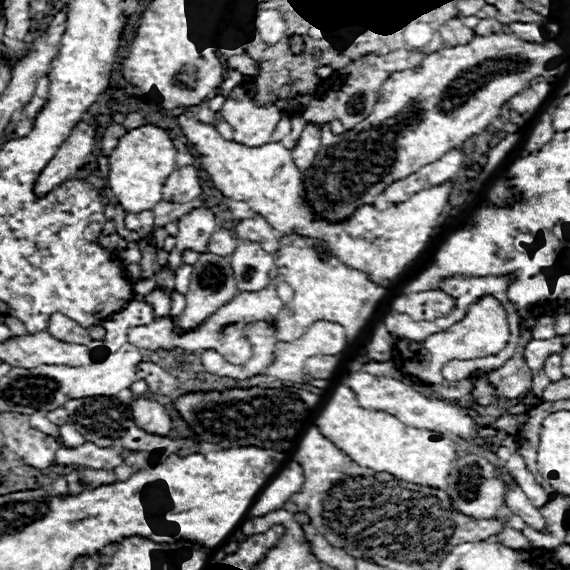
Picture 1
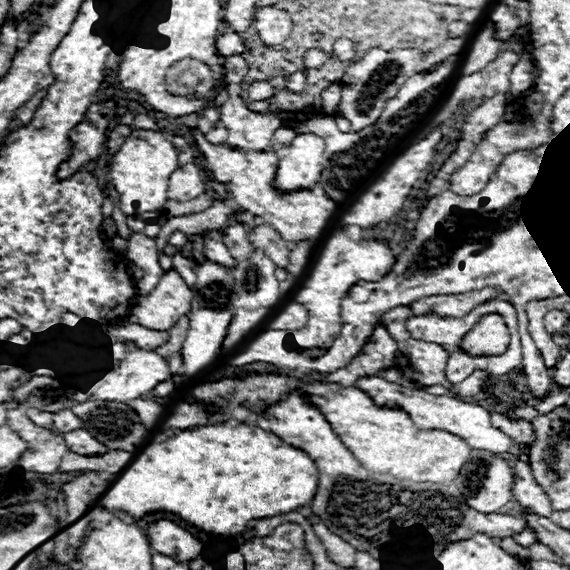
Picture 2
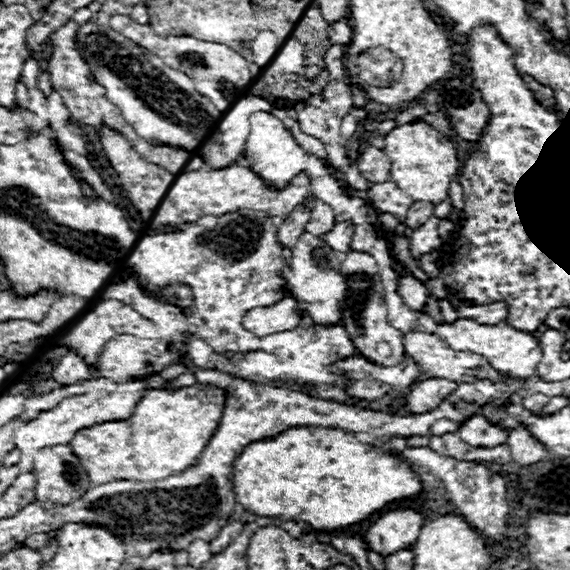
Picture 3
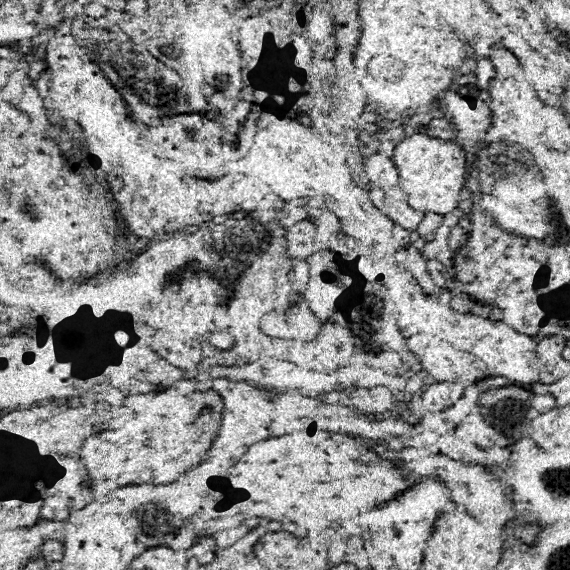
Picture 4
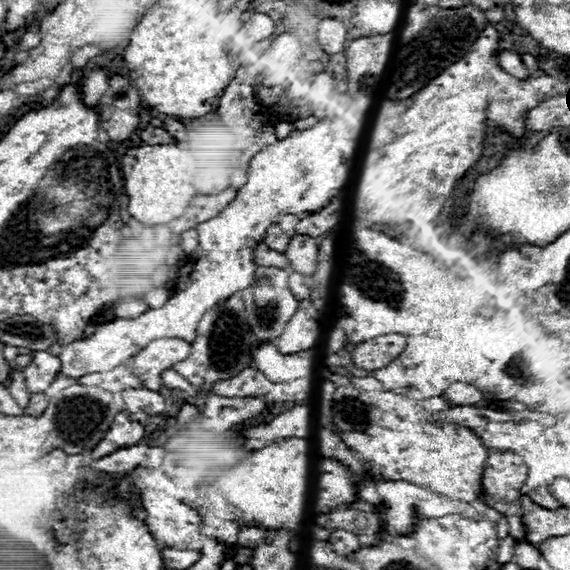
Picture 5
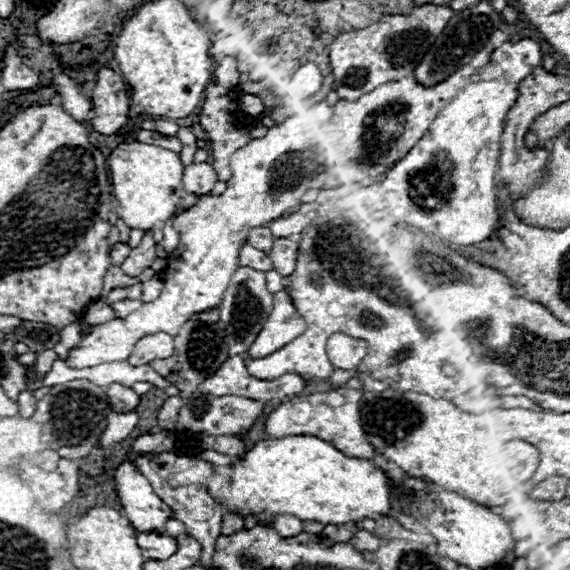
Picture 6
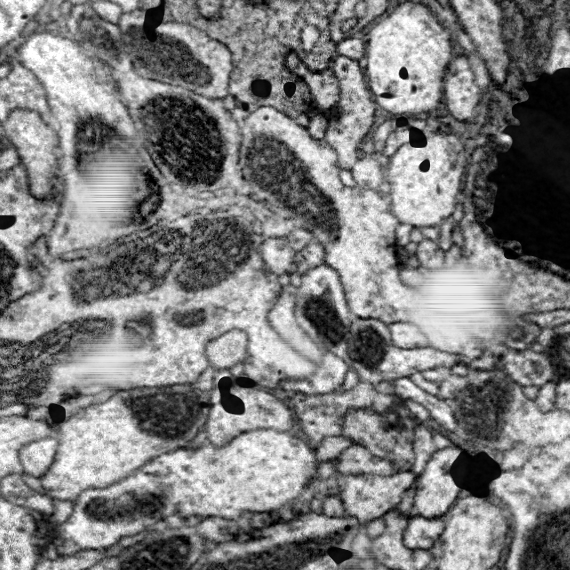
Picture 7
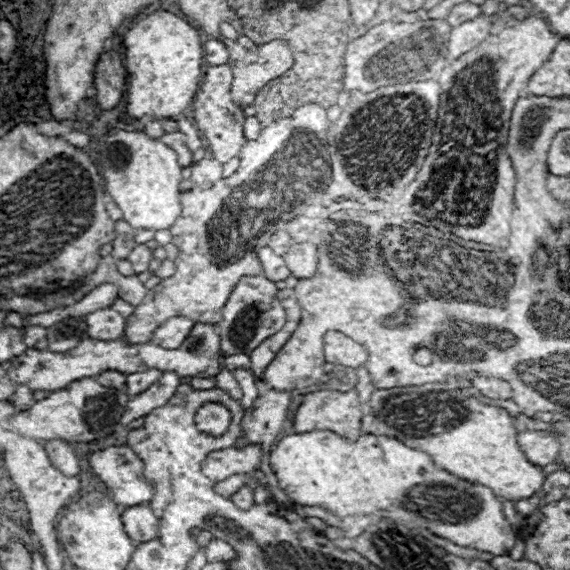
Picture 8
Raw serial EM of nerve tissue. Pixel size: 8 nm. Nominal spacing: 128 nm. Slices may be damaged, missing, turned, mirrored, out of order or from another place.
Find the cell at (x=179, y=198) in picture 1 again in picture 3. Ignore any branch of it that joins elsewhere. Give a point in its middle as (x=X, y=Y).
(x=373, y=164)

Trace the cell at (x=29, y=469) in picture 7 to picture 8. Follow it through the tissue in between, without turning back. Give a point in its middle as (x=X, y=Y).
(x=543, y=450)

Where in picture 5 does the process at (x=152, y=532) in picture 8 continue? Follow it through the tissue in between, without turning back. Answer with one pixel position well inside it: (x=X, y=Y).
(x=176, y=560)

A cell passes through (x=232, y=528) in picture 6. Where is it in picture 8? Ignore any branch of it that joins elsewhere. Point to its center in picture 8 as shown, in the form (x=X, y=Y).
(x=244, y=498)

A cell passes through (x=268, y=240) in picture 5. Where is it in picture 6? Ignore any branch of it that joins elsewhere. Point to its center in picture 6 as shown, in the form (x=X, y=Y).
(x=261, y=238)

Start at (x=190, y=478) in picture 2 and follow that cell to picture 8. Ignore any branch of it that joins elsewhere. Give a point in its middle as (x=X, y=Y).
(x=379, y=476)

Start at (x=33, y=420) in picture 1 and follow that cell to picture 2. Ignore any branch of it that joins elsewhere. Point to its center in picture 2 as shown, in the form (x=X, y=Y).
(x=42, y=419)

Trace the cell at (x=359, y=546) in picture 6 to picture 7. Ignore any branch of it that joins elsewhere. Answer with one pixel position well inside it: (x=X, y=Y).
(x=213, y=529)

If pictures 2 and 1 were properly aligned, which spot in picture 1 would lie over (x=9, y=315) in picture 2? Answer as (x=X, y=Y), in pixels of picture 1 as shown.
(x=5, y=311)

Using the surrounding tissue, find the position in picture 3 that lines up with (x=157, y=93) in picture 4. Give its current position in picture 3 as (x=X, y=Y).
(x=166, y=100)

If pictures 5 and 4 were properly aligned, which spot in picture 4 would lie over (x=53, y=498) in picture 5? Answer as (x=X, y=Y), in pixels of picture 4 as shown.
(x=528, y=493)

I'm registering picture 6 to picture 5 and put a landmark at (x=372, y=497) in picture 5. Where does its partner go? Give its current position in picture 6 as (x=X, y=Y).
(x=394, y=502)

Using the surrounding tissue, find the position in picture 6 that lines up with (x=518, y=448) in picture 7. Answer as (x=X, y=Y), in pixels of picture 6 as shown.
(x=54, y=453)

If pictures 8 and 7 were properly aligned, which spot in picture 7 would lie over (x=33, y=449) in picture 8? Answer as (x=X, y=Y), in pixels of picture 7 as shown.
(x=536, y=449)

